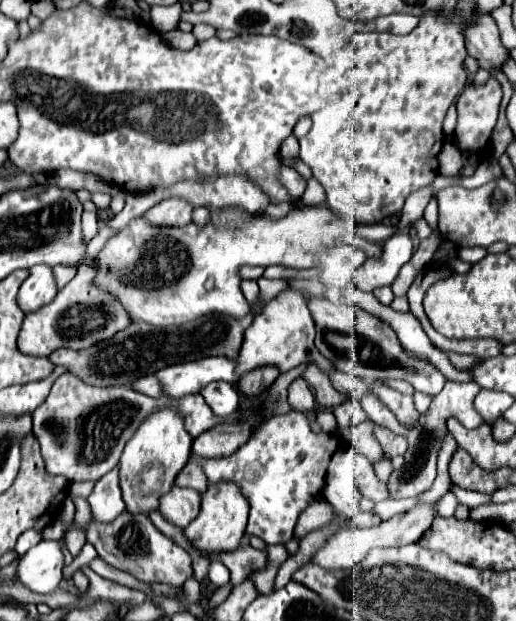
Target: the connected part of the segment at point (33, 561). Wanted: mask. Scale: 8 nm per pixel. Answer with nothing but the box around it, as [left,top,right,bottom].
[17,539,65,593]

